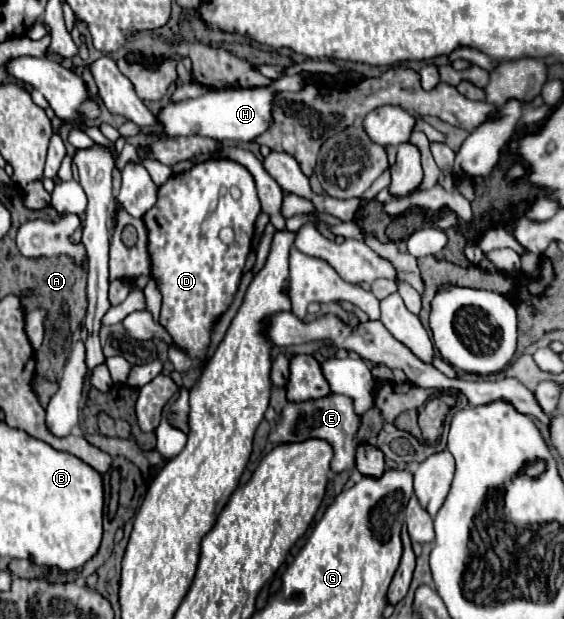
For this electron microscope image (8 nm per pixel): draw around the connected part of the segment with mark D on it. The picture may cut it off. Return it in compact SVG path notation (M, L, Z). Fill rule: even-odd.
M210 159L204 163L196 163L192 169L170 177L158 189L156 205L144 215L144 223L150 231L150 255L152 255L152 275L162 291L162 311L160 321L174 337L180 349L186 349L190 357L204 357L210 333L218 317L230 307L242 277L242 269L246 263L246 255L250 253L250 243L254 235L254 221L260 213L260 201L256 195L256 185L240 163L232 159ZM232 227L236 233L236 245L228 247L220 239L220 229Z

